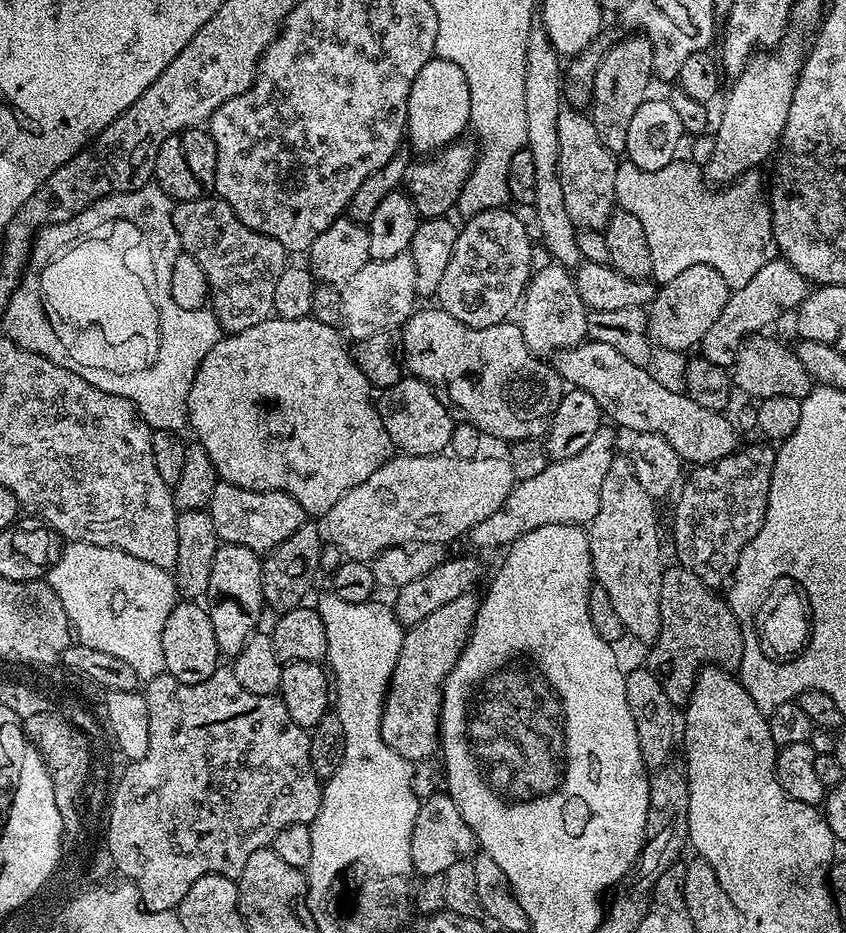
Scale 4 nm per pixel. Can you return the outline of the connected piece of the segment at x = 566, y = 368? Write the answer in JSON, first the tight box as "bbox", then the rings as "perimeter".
{"bbox":[555,339,738,465],"perimeter":[[[585,339],[572,348],[564,349],[555,360],[555,371],[559,372],[565,385],[594,394],[601,413],[607,419],[609,416],[614,423],[629,428],[632,434],[656,432],[674,446],[681,461],[688,463],[689,460],[689,465],[715,464],[738,447],[736,428],[727,420],[727,415],[706,410],[683,391],[667,388],[647,372],[647,367],[631,364],[618,354],[618,350],[606,346],[606,342]]]}

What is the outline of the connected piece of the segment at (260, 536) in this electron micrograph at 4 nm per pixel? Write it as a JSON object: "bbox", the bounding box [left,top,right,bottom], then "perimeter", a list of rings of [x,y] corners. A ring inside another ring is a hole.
{"bbox":[206,482,306,554],"perimeter":[[[217,482],[214,486],[214,494],[210,494],[206,510],[214,522],[217,541],[246,546],[257,554],[271,552],[306,522],[306,513],[302,506],[298,506],[298,502],[294,502],[294,498],[290,498],[290,494],[255,492],[223,482]]]}

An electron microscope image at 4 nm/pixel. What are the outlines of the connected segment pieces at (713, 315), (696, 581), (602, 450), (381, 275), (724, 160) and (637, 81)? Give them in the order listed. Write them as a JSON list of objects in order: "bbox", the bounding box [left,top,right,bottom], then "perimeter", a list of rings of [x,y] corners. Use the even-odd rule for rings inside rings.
[{"bbox":[647,264,729,352],"perimeter":[[[695,264],[682,270],[678,278],[670,278],[670,282],[659,285],[652,303],[647,305],[648,337],[657,349],[665,348],[668,352],[695,349],[706,330],[718,322],[718,314],[722,314],[722,306],[726,306],[729,295],[728,283],[718,270],[705,264]]]},{"bbox":[646,566,744,706],"perimeter":[[[679,566],[664,568],[660,609],[660,633],[647,649],[646,667],[658,678],[662,690],[666,690],[666,698],[670,698],[673,706],[684,706],[692,693],[696,673],[701,668],[739,669],[744,649],[742,630],[727,599],[707,588],[693,572]]]},{"bbox":[466,426,614,548],"perimeter":[[[601,426],[598,434],[590,438],[589,444],[574,458],[553,460],[542,470],[542,474],[534,474],[534,478],[526,478],[513,483],[510,494],[490,518],[478,522],[466,533],[476,548],[500,548],[511,546],[518,538],[539,530],[547,524],[578,524],[587,526],[598,514],[598,494],[602,494],[602,478],[606,478],[606,470],[610,470],[610,462],[614,455],[612,436],[608,428]]]},{"bbox":[340,252,417,341],"perimeter":[[[408,252],[398,254],[398,258],[369,259],[368,264],[340,288],[340,324],[349,341],[370,338],[370,334],[395,329],[395,324],[396,327],[403,325],[417,307],[416,303],[414,262]]]},{"bbox":[706,42,802,182],"perimeter":[[[784,42],[767,54],[753,55],[743,72],[735,77],[733,84],[736,85],[724,104],[724,113],[716,128],[716,141],[708,156],[706,176],[709,181],[735,182],[744,173],[759,169],[759,164],[777,151],[790,114],[790,102],[801,63],[802,52]]]},{"bbox":[590,34,654,154],"perimeter":[[[628,34],[625,40],[620,40],[607,53],[600,57],[600,65],[596,67],[596,77],[592,79],[592,99],[590,101],[590,119],[594,130],[598,130],[598,142],[606,146],[613,154],[623,153],[626,146],[626,133],[630,122],[634,119],[634,114],[638,111],[638,106],[649,95],[648,83],[654,80],[652,70],[652,44],[647,36],[643,34]]]}]

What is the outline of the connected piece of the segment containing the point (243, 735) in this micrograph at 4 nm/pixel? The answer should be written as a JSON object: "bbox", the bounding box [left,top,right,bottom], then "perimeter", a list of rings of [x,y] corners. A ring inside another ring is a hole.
{"bbox":[112,666,322,912],"perimeter":[[[217,666],[214,674],[206,678],[206,682],[197,684],[183,684],[167,674],[155,676],[153,680],[147,681],[143,694],[146,698],[146,710],[150,714],[150,746],[141,760],[136,760],[129,766],[120,783],[116,808],[112,811],[112,852],[115,852],[116,860],[124,872],[140,884],[149,912],[171,912],[179,909],[182,898],[190,894],[190,886],[194,886],[198,878],[218,874],[239,881],[242,870],[246,867],[246,858],[250,858],[254,850],[269,847],[278,830],[286,830],[286,826],[295,824],[311,825],[320,809],[322,784],[310,762],[309,733],[298,726],[294,718],[290,718],[279,695],[250,694],[250,690],[245,690],[238,683],[238,678],[234,678],[231,667]]]}

